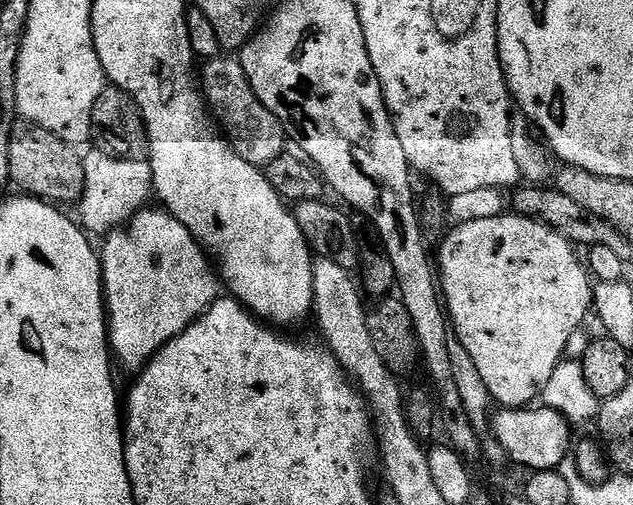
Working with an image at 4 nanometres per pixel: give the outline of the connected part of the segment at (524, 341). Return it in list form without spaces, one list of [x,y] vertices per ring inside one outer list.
[[[507,212],[492,220],[472,220],[460,222],[453,227],[455,230],[442,242],[442,251],[437,251],[436,266],[440,271],[440,293],[449,319],[452,321],[456,336],[461,339],[464,348],[476,360],[476,368],[480,368],[480,376],[484,376],[484,384],[490,390],[493,401],[502,408],[526,408],[531,405],[533,398],[537,399],[543,388],[552,380],[552,372],[556,372],[558,363],[563,361],[566,353],[568,338],[577,330],[583,329],[586,313],[591,313],[594,305],[594,287],[588,266],[585,261],[578,259],[579,251],[573,242],[556,232],[543,222],[525,218],[523,214]]]

